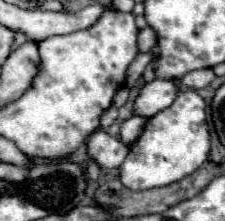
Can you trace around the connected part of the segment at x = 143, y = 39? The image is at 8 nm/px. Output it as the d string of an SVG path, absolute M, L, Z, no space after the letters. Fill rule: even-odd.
M150 26L142 28L140 34L138 34L138 48L140 48L140 52L150 52L154 44L156 44L156 32Z

